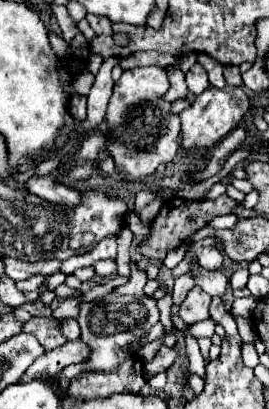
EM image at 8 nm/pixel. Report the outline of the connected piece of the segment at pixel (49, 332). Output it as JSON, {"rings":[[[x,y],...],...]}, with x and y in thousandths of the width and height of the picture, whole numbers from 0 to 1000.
{"rings":[[[134,770],[134,775],[119,775],[112,785],[97,785],[82,795],[82,809],[119,814],[171,858],[208,853],[216,844],[238,844],[245,839],[245,829],[216,809],[216,785],[201,775]]]}

